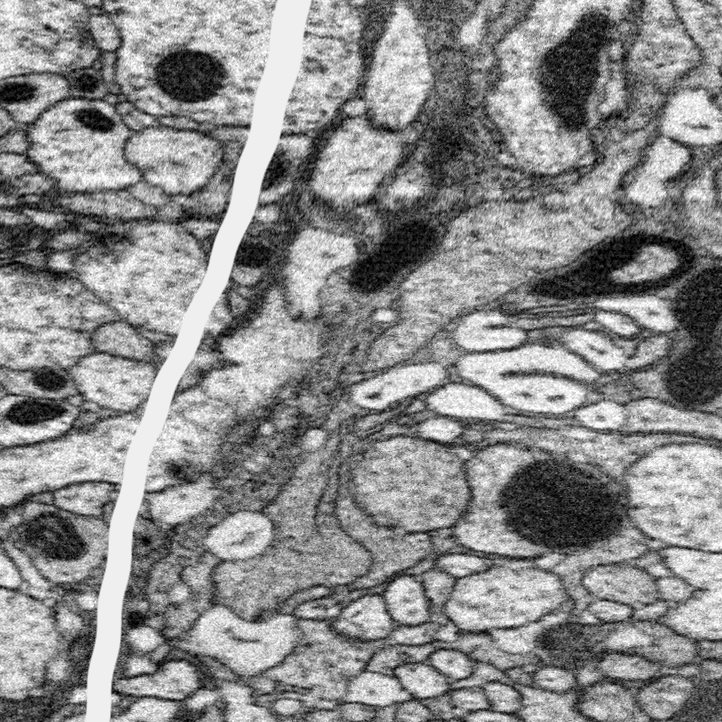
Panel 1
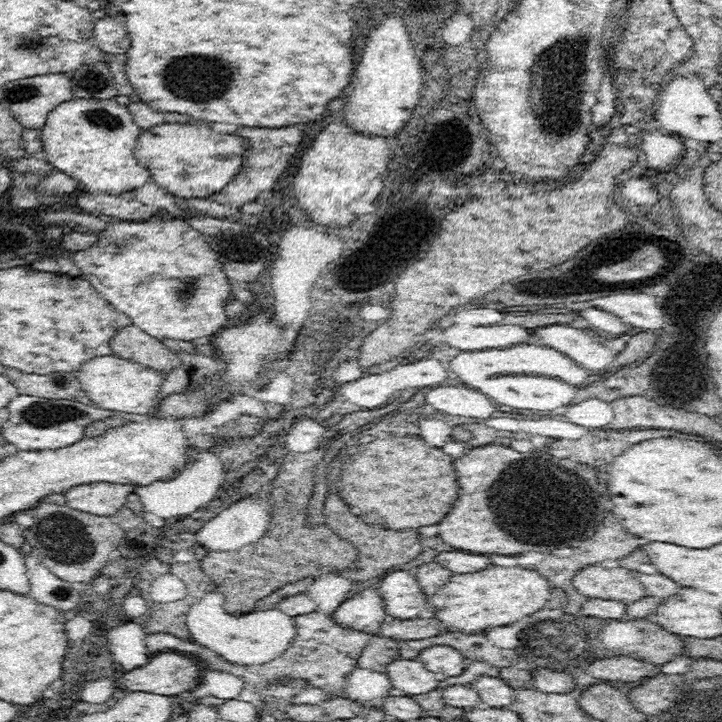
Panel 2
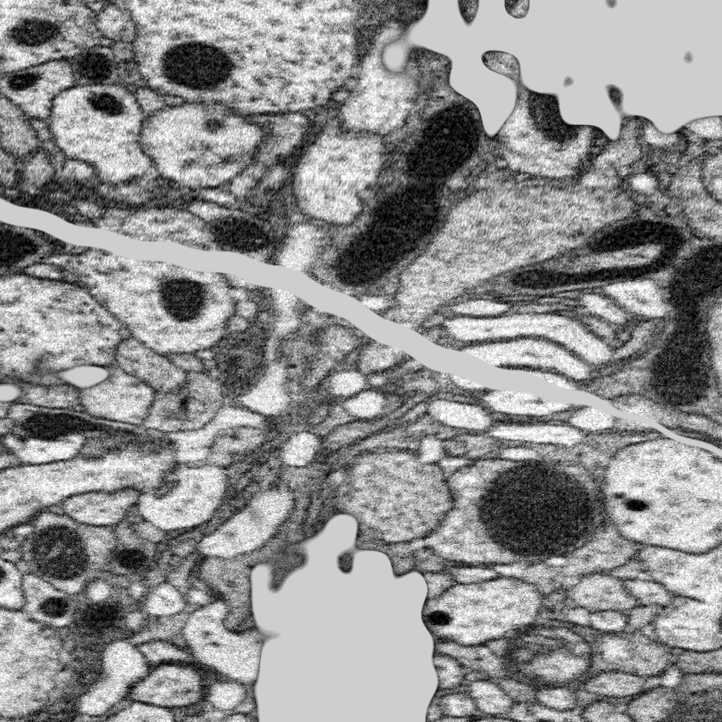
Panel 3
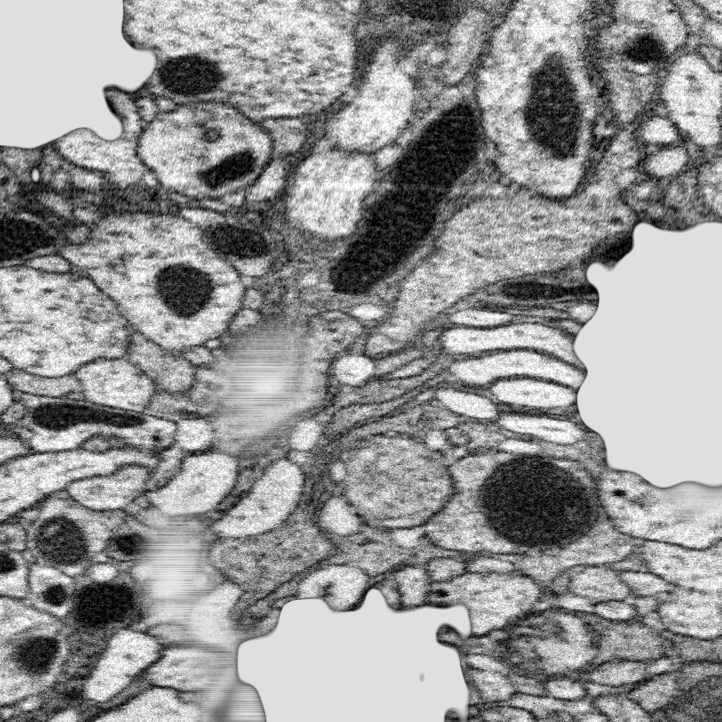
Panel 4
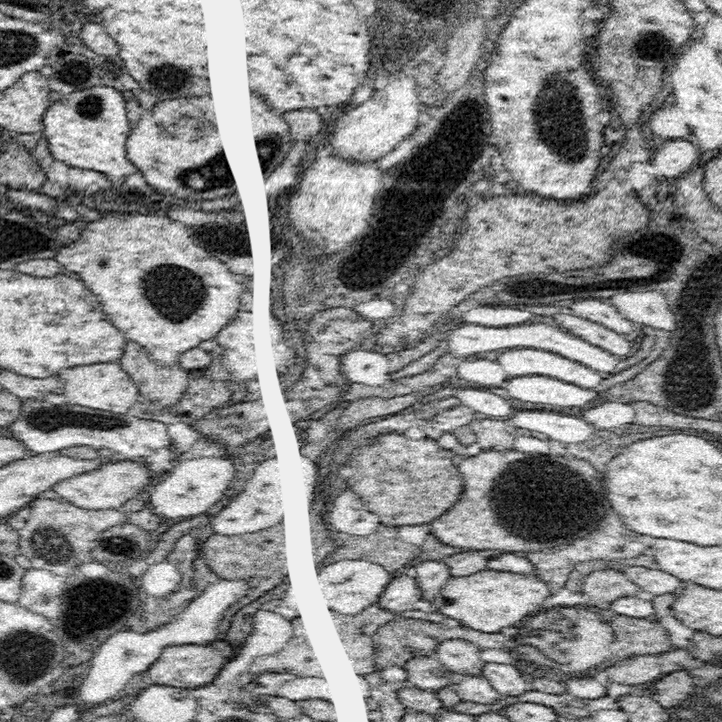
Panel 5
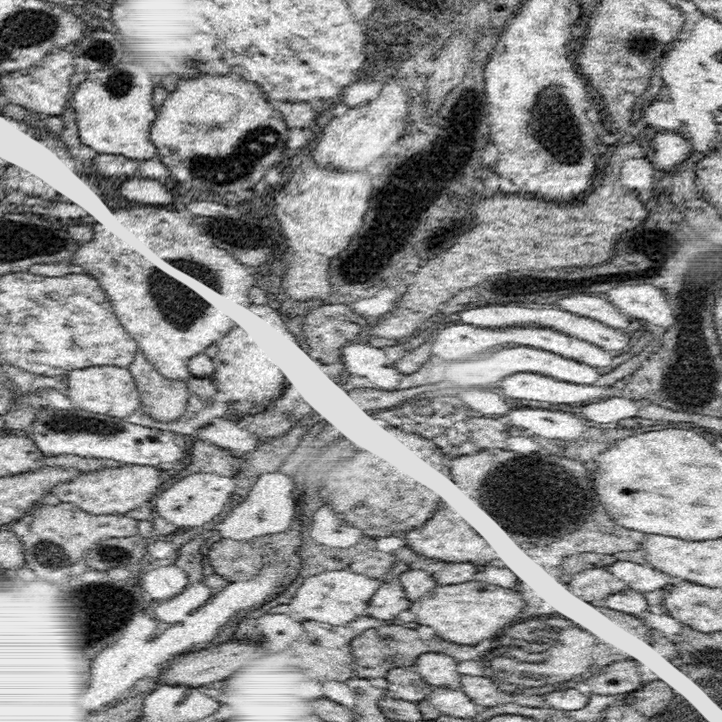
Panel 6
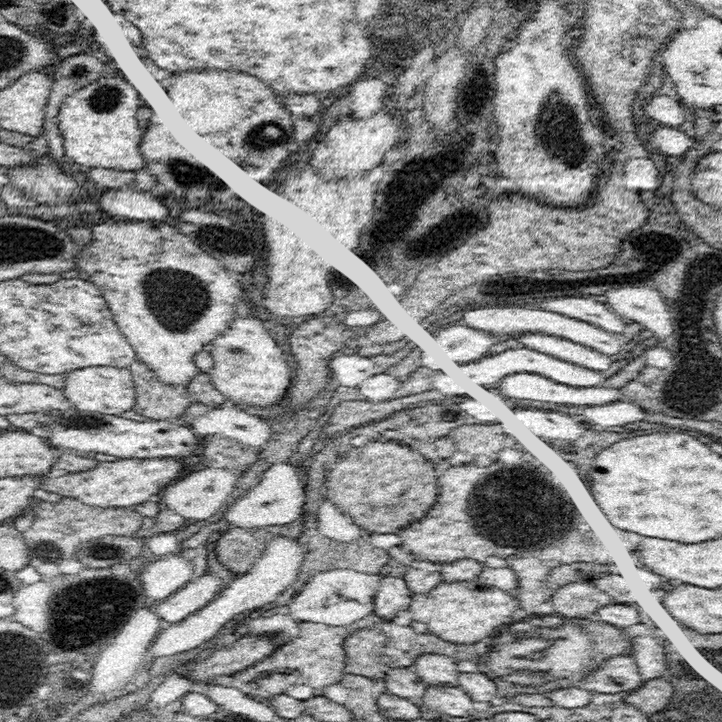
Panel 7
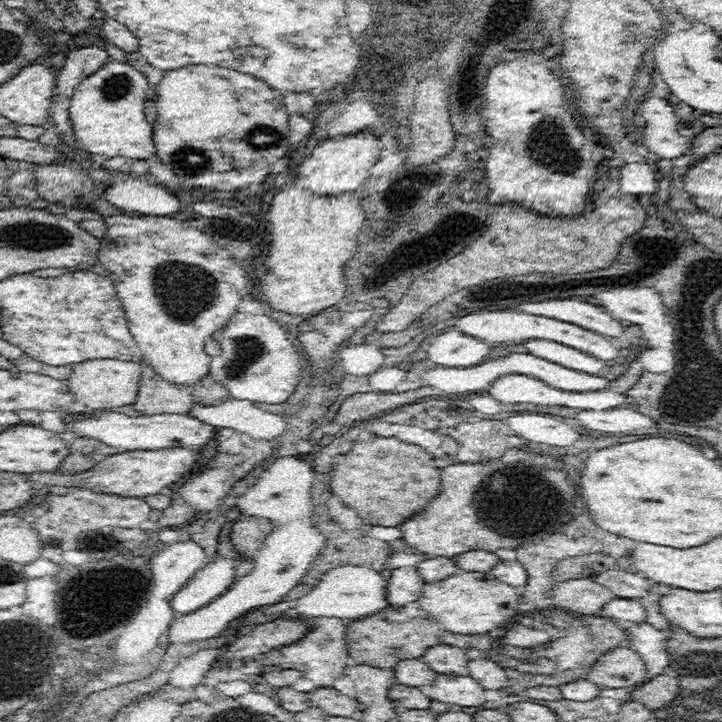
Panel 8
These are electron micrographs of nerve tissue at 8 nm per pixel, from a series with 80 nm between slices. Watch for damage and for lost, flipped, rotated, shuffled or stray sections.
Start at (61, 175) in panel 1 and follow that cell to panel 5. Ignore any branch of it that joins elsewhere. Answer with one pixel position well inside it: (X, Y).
(90, 130)

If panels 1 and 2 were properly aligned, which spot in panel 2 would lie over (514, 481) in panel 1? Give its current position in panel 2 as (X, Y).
(504, 479)

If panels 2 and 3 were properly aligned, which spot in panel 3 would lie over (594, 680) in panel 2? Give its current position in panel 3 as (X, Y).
(590, 692)

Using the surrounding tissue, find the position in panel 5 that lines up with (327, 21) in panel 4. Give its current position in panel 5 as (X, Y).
(340, 18)

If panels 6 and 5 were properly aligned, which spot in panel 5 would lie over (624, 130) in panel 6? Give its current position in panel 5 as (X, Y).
(631, 132)

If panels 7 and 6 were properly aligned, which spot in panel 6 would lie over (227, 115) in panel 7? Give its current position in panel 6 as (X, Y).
(228, 113)

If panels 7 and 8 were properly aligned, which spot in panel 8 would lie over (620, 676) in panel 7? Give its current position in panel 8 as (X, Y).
(625, 671)

